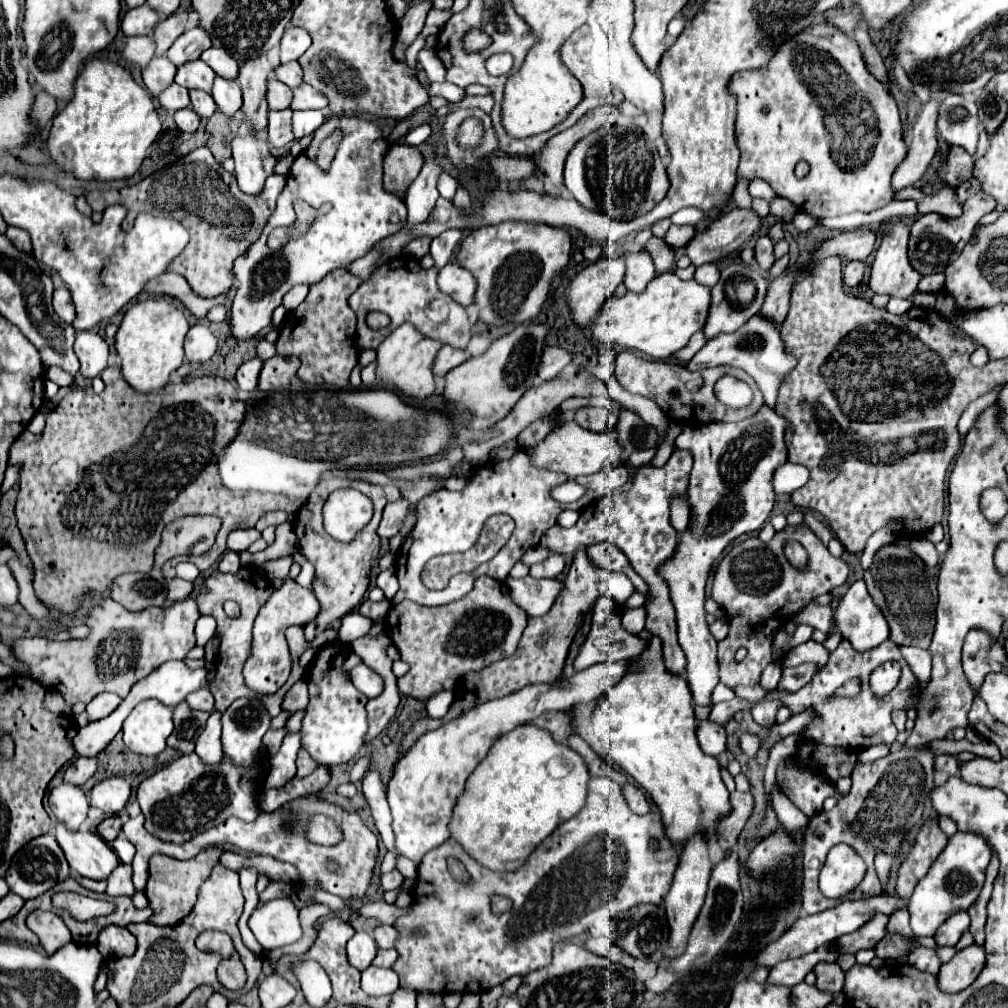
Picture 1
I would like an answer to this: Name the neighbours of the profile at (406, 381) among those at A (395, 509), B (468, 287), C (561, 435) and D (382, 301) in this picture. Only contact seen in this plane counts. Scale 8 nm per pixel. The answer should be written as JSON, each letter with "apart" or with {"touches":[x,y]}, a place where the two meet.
{"A":"apart","B":"apart","C":"apart","D":{"touches":[416,331]}}

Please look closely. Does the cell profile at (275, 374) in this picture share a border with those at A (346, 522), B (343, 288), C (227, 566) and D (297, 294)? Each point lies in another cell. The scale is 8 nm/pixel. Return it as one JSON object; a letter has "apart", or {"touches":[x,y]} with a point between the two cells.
{"A":"apart","B":{"touches":[296,357]},"C":"apart","D":"apart"}

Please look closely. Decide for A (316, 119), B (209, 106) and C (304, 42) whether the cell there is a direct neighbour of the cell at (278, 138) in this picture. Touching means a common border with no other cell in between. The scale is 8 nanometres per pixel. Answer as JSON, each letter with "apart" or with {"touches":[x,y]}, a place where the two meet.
{"A":{"touches":[291,126]},"B":"apart","C":"apart"}

